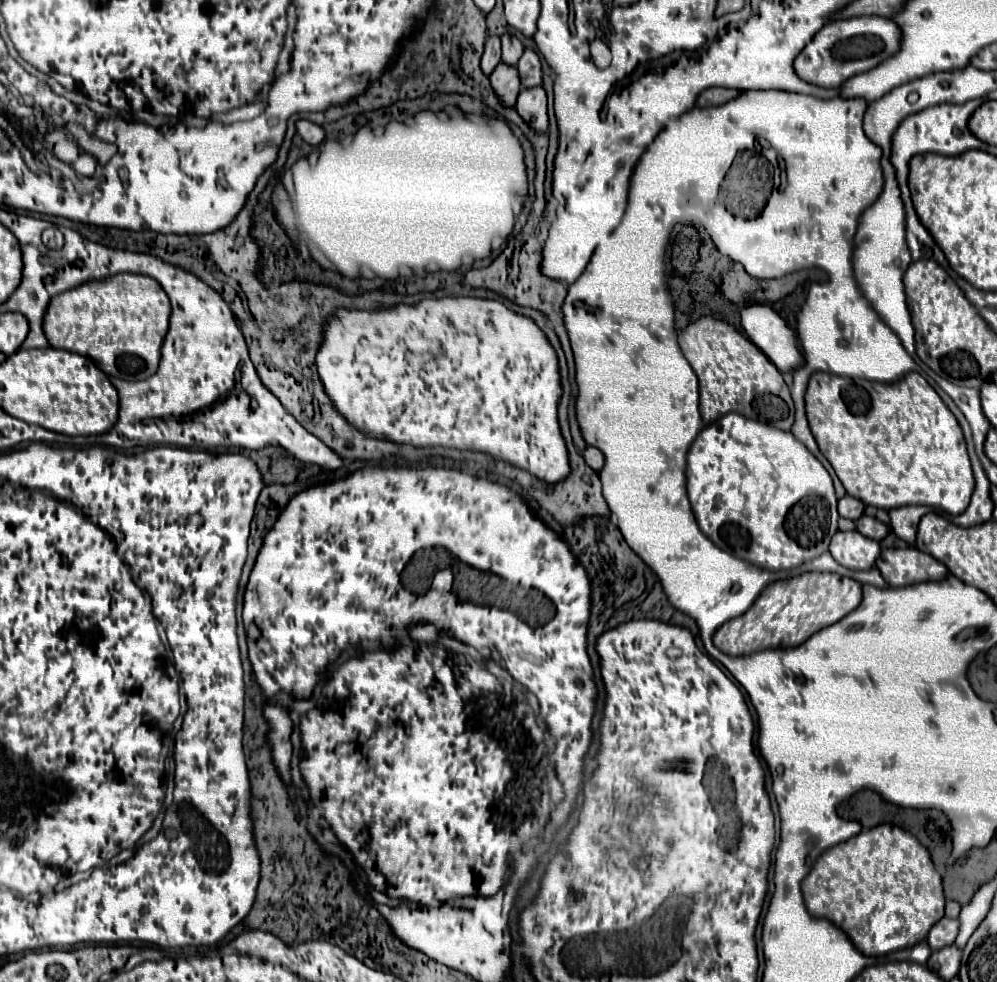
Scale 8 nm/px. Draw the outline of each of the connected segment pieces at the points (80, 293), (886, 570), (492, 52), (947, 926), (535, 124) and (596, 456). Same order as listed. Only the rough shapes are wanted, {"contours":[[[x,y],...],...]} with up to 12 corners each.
{"contours":[[[141,274],[57,294],[53,348],[109,376],[157,372],[169,298]],[[917,548],[883,550],[889,586],[943,580],[945,564]],[[487,38],[481,68],[489,76],[501,62],[501,42]],[[939,920],[927,934],[931,950],[951,946],[959,920]],[[541,86],[521,90],[517,112],[535,132],[549,128]],[[597,448],[583,452],[585,462],[599,472],[603,468],[603,454]]]}

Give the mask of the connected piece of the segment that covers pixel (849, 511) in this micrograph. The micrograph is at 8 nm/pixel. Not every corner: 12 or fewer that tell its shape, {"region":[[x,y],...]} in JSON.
{"region":[[851,496],[839,500],[839,516],[857,520],[865,504]]}

